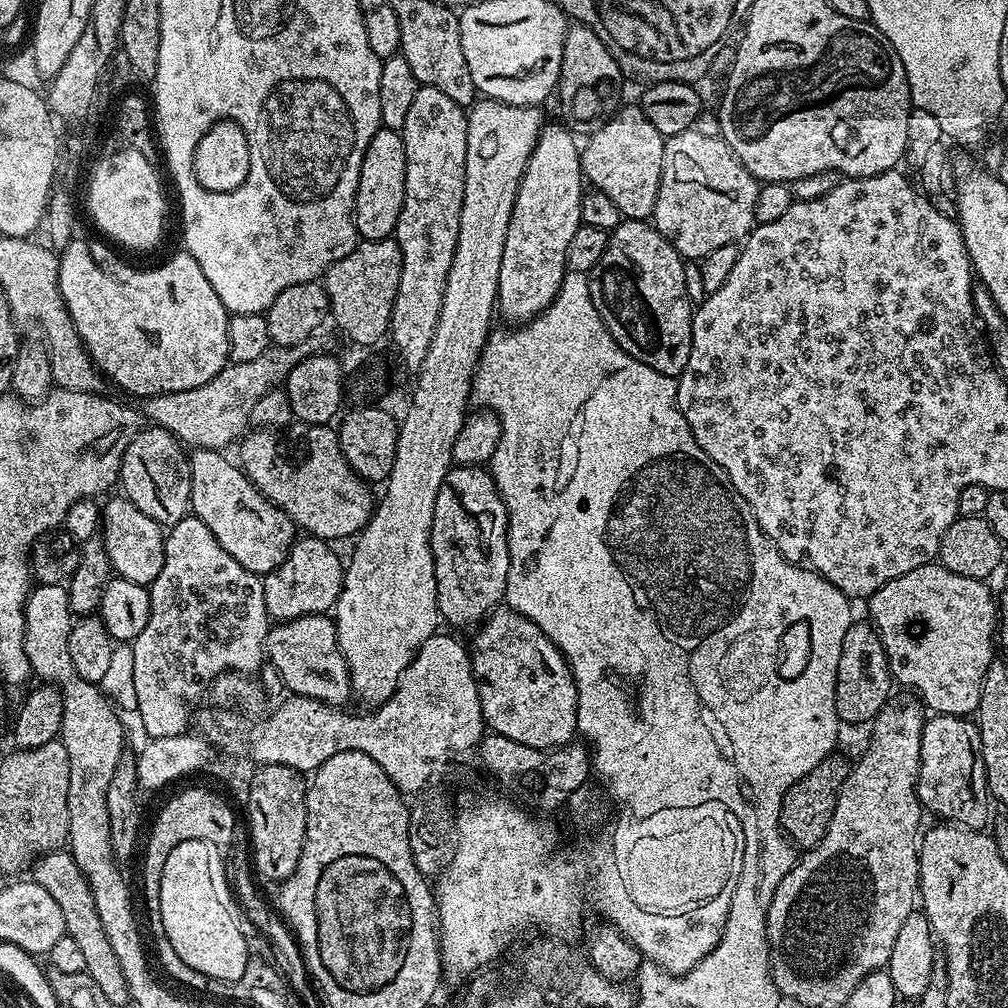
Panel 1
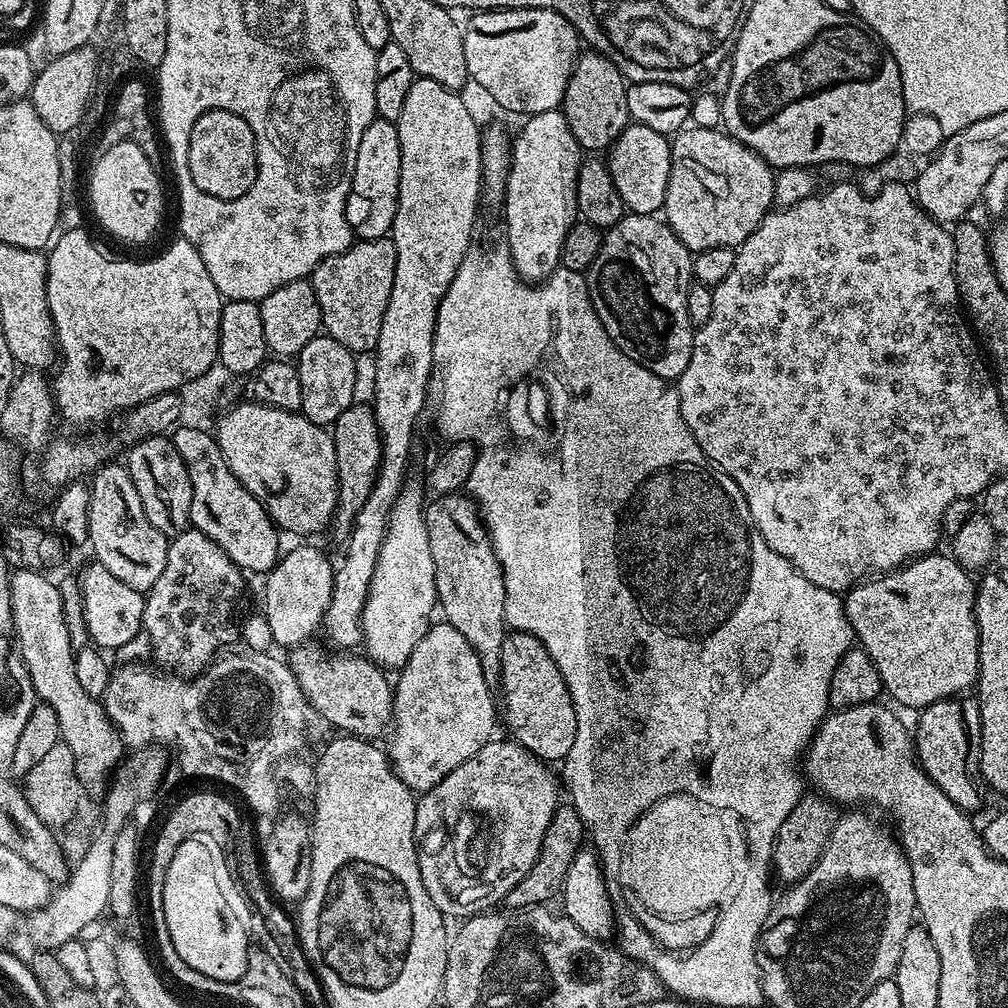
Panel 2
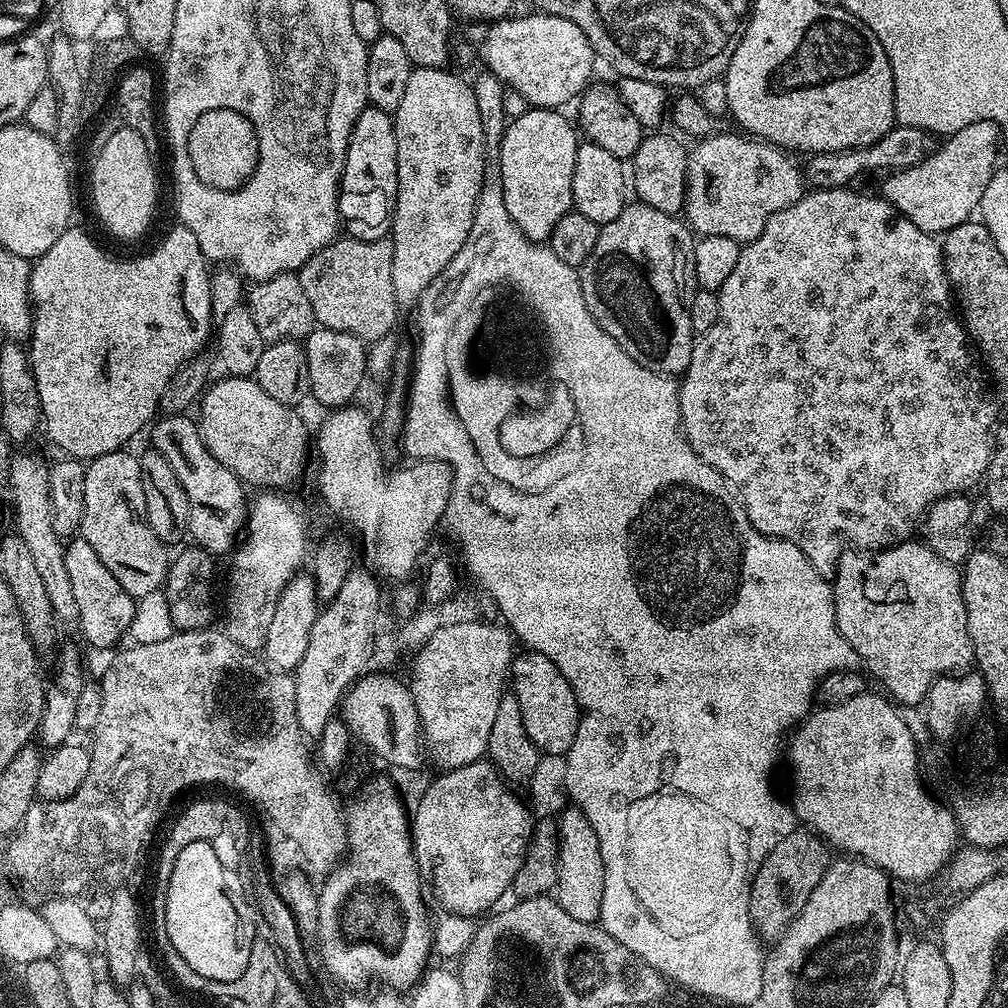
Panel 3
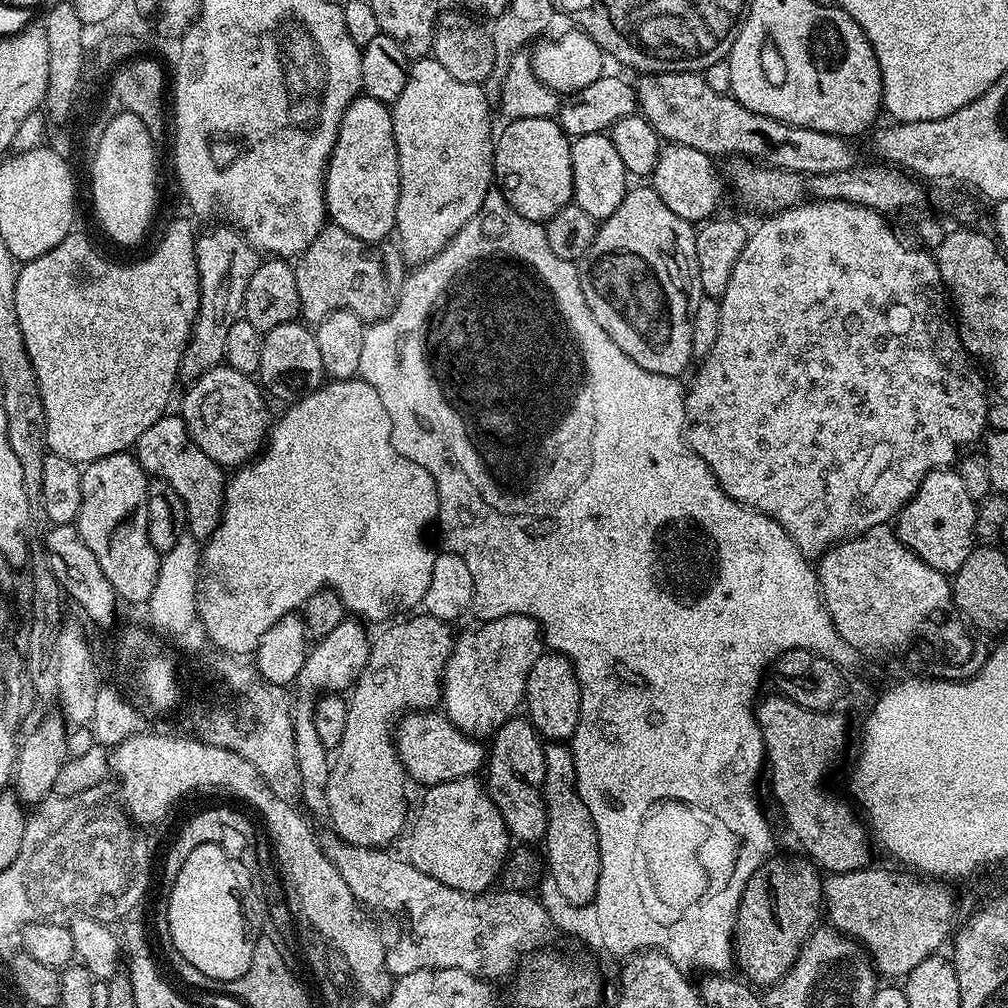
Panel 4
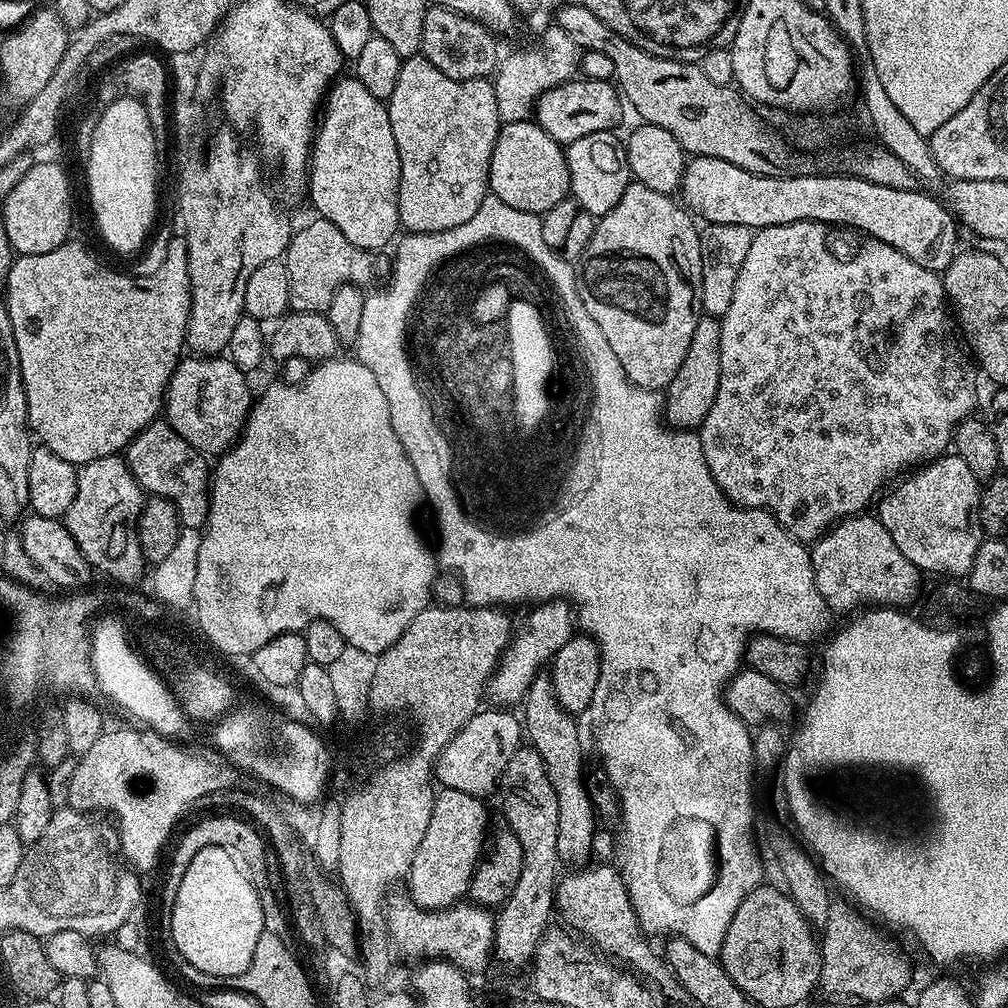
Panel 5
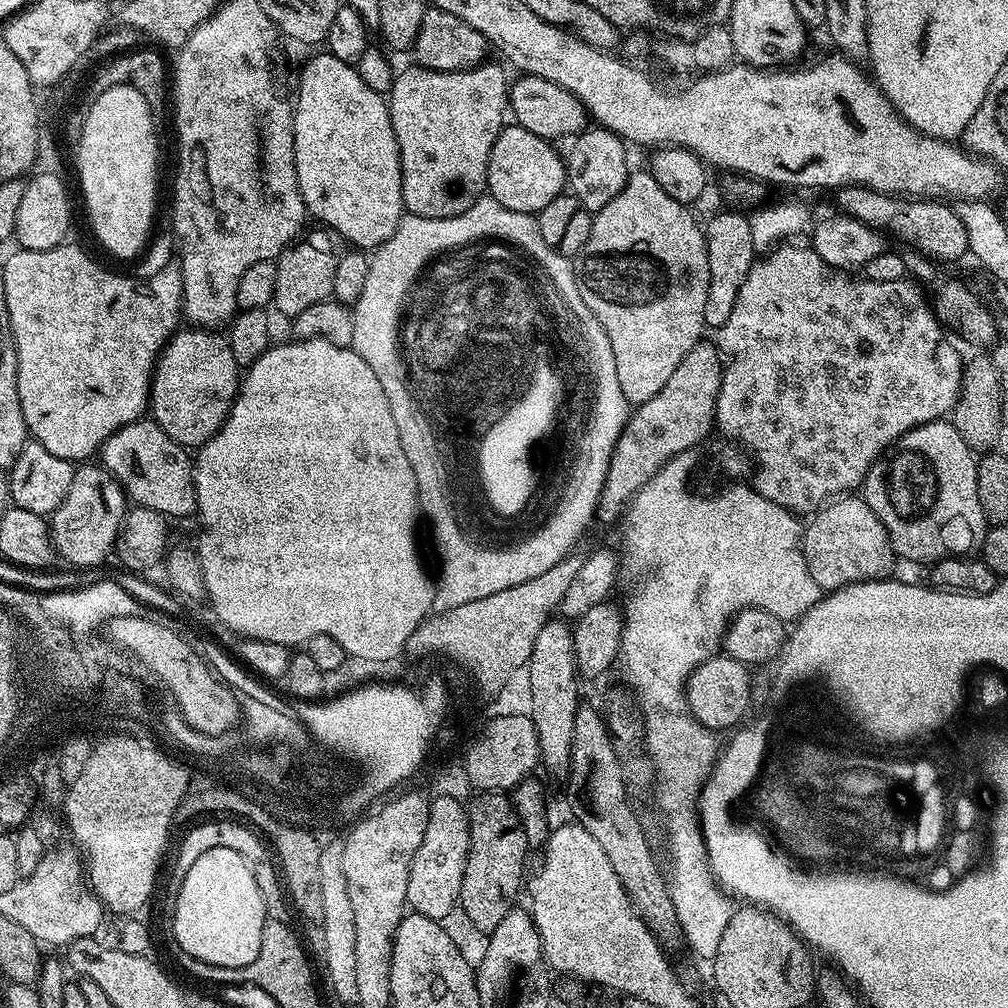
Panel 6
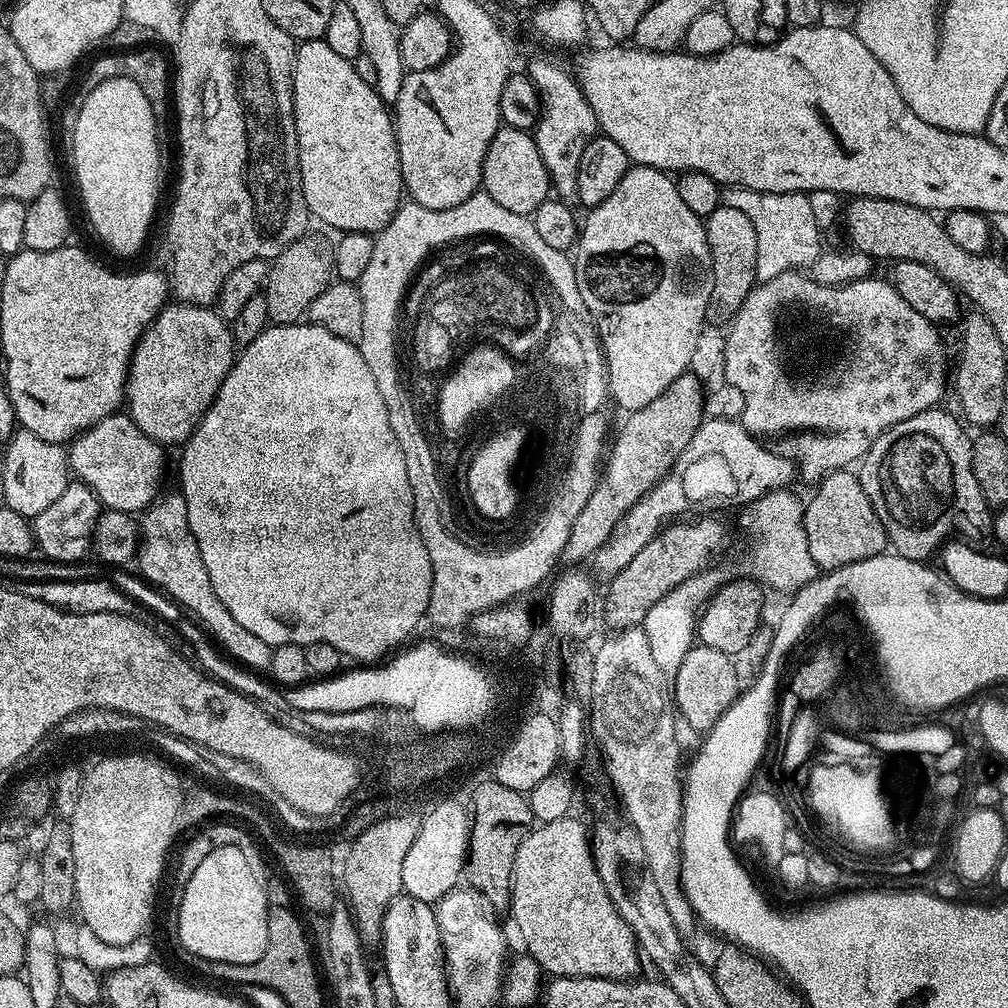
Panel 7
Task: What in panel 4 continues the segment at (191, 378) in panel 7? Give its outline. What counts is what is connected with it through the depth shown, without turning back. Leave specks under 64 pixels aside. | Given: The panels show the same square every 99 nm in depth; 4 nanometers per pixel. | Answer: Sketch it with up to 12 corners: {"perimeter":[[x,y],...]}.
{"perimeter":[[221,366],[191,381],[178,412],[228,470],[260,455],[265,393]]}

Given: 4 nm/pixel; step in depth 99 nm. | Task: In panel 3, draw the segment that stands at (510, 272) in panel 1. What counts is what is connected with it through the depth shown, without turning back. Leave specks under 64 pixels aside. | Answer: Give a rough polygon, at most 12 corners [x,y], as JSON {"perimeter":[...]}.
{"perimeter":[[555,108],[513,115],[500,143],[506,210],[547,241],[573,211],[578,132]]}

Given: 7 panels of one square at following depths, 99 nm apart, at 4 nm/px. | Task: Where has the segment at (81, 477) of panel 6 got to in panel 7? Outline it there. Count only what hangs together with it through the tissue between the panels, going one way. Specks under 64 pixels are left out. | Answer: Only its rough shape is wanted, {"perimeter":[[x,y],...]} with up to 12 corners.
{"perimeter":[[69,482],[31,517],[38,552],[57,565],[89,555],[102,505]]}

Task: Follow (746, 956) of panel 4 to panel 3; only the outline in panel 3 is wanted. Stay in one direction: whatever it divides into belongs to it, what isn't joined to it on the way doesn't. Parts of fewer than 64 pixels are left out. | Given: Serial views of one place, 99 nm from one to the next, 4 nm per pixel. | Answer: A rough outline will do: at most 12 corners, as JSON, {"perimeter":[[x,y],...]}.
{"perimeter":[[786,834],[750,876],[747,919],[775,941],[806,906],[830,852]]}

